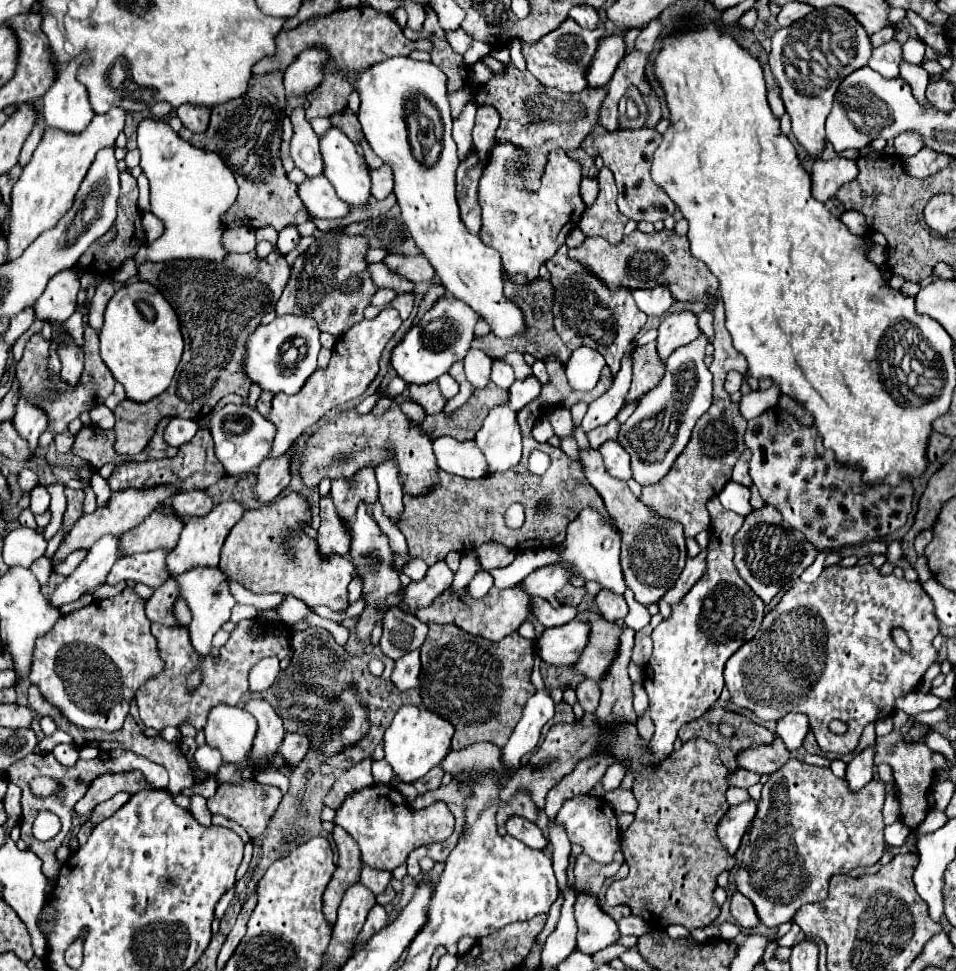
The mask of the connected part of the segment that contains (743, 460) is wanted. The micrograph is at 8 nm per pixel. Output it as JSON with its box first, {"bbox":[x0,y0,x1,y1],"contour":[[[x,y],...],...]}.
{"bbox":[732,449,752,487],"contour":[[[748,449],[740,455],[740,459],[736,461],[734,465],[734,471],[732,471],[732,481],[740,483],[740,485],[746,485],[746,487],[752,487],[752,479],[748,475],[748,461],[750,461],[750,453]]]}

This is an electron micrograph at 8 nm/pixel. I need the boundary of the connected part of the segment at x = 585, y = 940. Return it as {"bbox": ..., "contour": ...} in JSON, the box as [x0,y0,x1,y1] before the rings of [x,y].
{"bbox":[574,889,620,953],"contour":[[[574,889],[576,903],[574,915],[578,925],[578,949],[582,953],[596,953],[610,945],[616,945],[620,931],[616,921],[602,911],[598,897],[590,895],[584,889]]]}

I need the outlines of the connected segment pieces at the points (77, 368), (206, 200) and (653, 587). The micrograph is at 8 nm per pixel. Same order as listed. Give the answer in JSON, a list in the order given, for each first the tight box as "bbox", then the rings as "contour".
[{"bbox":[58,335,84,387],"contour":[[[68,335],[68,341],[58,347],[58,355],[62,361],[62,373],[60,373],[62,381],[68,383],[70,387],[76,387],[80,383],[80,375],[82,375],[82,367],[84,367],[82,349],[76,347],[72,337]]]},{"bbox":[134,117,238,267],"contour":[[[152,117],[142,119],[138,125],[138,149],[142,153],[140,167],[150,181],[152,213],[164,223],[166,229],[160,239],[156,239],[154,243],[144,243],[139,248],[134,257],[136,267],[146,261],[156,263],[170,261],[170,259],[208,259],[208,261],[222,263],[226,251],[220,245],[222,231],[224,231],[220,215],[232,207],[238,195],[238,185],[234,181],[234,173],[230,171],[230,167],[216,153],[208,153],[204,149],[192,147],[188,141],[180,139],[178,133],[172,131],[172,127],[166,121],[152,119]]]},{"bbox":[578,449,686,605],"contour":[[[580,449],[578,457],[584,477],[592,483],[592,487],[600,493],[600,497],[606,503],[606,511],[612,517],[616,531],[622,535],[622,551],[620,551],[620,565],[624,573],[626,587],[632,589],[634,599],[642,605],[658,603],[668,589],[676,583],[684,569],[686,561],[686,543],[684,543],[684,531],[682,525],[676,521],[668,521],[662,517],[656,517],[630,489],[624,481],[614,479],[606,473],[602,457],[594,449]]]}]

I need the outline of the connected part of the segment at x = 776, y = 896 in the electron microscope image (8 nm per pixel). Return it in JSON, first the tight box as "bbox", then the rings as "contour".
{"bbox":[734,759,886,929],"contour":[[[790,759],[770,775],[734,879],[736,889],[752,901],[760,923],[772,929],[792,921],[802,905],[828,897],[828,883],[834,875],[880,861],[884,797],[886,783],[880,779],[852,793],[846,779],[834,777],[828,767],[812,767],[798,759]]]}

